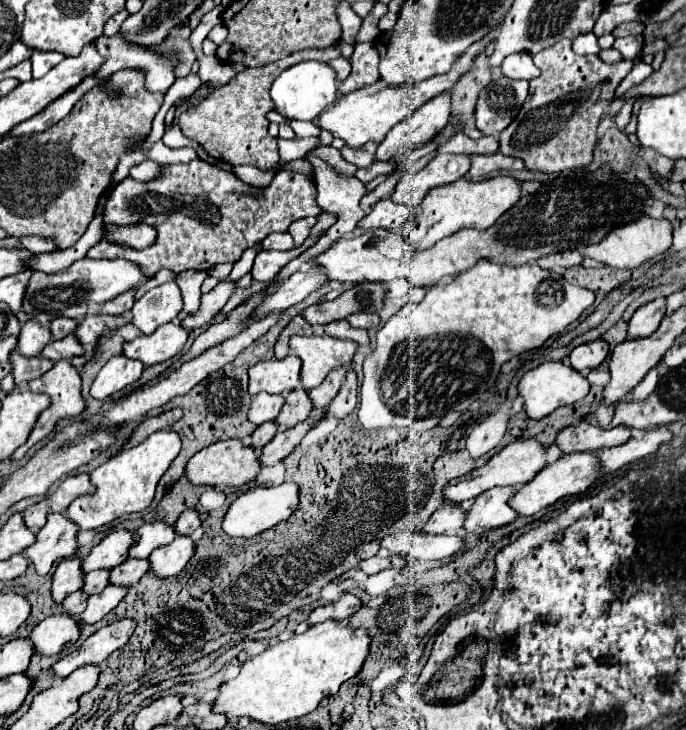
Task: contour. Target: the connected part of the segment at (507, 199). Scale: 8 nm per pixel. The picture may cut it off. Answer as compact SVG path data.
M494 176L478 182L468 182L464 178L444 184L440 188L432 188L432 192L422 200L420 210L416 216L408 222L404 230L404 238L412 244L416 250L426 250L434 242L452 236L456 230L464 226L476 226L476 228L488 228L492 226L506 210L510 210L518 200L522 198L520 182L512 176Z

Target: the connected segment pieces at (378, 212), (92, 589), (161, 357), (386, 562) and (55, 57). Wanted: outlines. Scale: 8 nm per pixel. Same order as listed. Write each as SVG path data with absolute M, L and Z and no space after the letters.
M384 198L372 206L372 210L358 222L358 228L388 228L400 230L410 218L414 210L406 204L398 204L390 198Z
M96 570L96 572L86 574L86 576L84 576L82 592L84 592L84 594L88 594L88 596L102 592L102 590L108 586L108 576L110 576L110 572L108 572L108 570Z
M180 322L160 326L154 334L140 334L138 338L124 344L124 354L136 358L146 366L170 360L176 356L188 340L188 330Z
M372 556L372 558L368 558L368 560L360 560L360 564L358 564L358 568L360 570L364 570L366 574L376 574L376 572L380 572L380 570L384 570L384 568L390 568L392 564L390 564L390 556Z
M36 50L32 54L32 76L34 78L42 78L50 68L54 68L58 62L62 62L66 56L62 52L54 52L54 50Z

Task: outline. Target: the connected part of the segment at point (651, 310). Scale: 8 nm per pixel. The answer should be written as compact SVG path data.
M658 298L654 302L644 304L642 308L638 308L632 316L632 320L628 322L628 338L646 338L650 336L660 320L664 318L664 298Z

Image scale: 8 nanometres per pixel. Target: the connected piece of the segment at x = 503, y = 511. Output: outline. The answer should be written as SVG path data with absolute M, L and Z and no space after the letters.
M512 486L512 488L492 488L490 492L480 494L468 510L464 528L468 532L482 532L506 526L512 520L516 520L518 512L508 504L516 492L518 488Z

